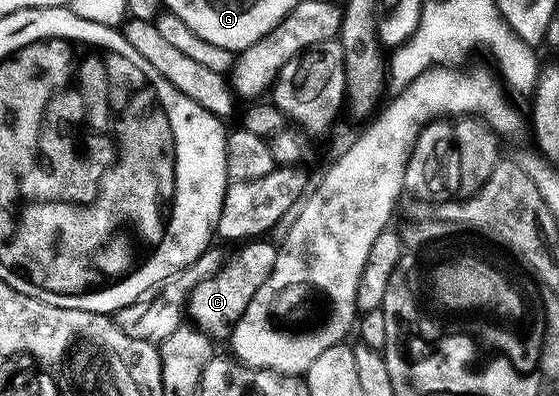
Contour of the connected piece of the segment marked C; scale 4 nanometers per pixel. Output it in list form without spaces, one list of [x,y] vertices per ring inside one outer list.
[[[248,240],[232,259],[225,261],[216,273],[202,280],[188,295],[186,301],[186,314],[205,334],[218,340],[227,335],[235,326],[236,321],[246,312],[246,304],[254,300],[254,292],[266,284],[270,272],[274,268],[277,247],[271,246],[268,240]]]

